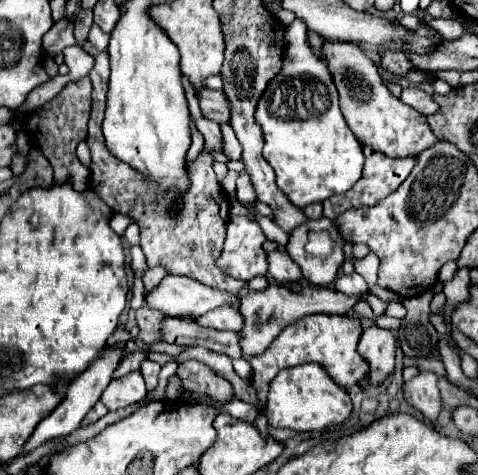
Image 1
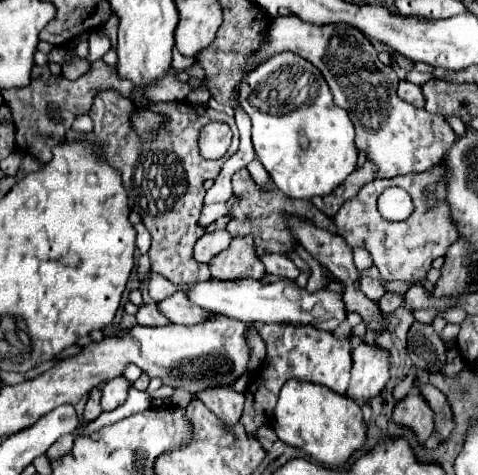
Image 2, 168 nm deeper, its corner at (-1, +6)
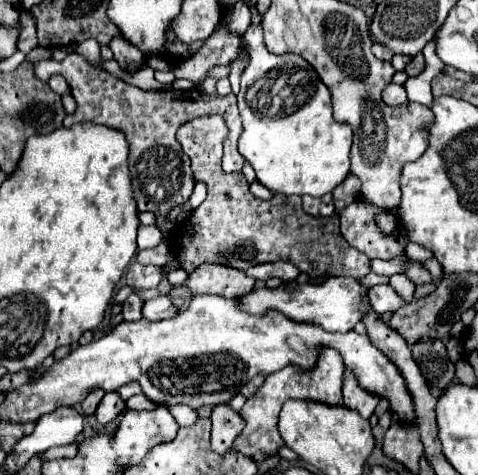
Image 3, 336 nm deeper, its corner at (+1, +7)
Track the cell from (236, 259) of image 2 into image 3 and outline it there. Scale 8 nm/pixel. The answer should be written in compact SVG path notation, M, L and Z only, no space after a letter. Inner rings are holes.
M203 263L189 275L185 285L191 289L191 295L209 293L221 297L239 297L255 287L255 279L229 265Z

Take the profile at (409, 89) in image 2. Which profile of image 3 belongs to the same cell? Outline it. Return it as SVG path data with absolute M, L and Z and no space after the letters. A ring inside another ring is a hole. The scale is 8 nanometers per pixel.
M391 83L383 89L383 95L381 99L387 103L387 105L405 105L407 103L407 93L403 89L403 85L397 85L397 83Z

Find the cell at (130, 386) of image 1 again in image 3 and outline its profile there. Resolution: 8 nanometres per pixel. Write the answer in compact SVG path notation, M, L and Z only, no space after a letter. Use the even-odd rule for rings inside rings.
M111 391L111 393L107 393L107 395L101 399L101 403L99 403L97 411L95 411L95 417L97 417L97 421L99 421L101 425L107 425L107 423L113 421L121 411L125 411L125 401L121 399L121 395L119 395L117 391Z

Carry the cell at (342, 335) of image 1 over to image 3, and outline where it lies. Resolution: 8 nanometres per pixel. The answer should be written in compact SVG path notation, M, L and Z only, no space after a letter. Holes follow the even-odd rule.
M321 347L313 369L301 369L297 365L287 365L285 369L267 375L265 383L255 391L255 395L251 395L245 401L245 405L241 409L241 417L245 419L245 429L237 435L233 447L249 457L255 457L259 451L265 455L275 455L277 449L283 445L283 439L277 433L277 417L279 417L281 405L291 397L321 401L327 405L339 405L343 373L345 373L345 363L343 363L341 355L335 349Z

